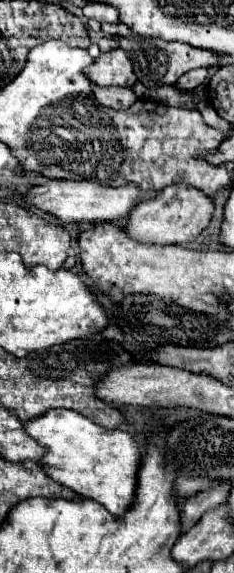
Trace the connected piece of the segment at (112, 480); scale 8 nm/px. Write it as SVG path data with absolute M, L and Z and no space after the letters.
M50 409L38 415L38 419L26 421L24 427L28 435L46 449L40 463L46 467L50 479L86 499L98 501L114 515L122 515L134 503L136 473L142 457L140 435L98 427L84 415L68 409Z

